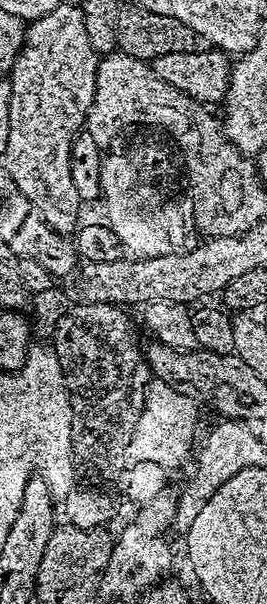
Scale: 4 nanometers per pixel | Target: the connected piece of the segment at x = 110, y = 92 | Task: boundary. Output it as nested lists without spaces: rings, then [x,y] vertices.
[[[118,51],[106,54],[98,62],[95,71],[95,92],[89,102],[89,108],[85,114],[85,119],[91,122],[91,126],[96,128],[104,123],[113,123],[117,119],[123,121],[152,121],[158,122],[159,125],[167,126],[170,131],[175,133],[176,137],[189,141],[195,131],[193,125],[195,117],[200,114],[200,104],[191,105],[192,98],[185,95],[181,91],[177,91],[173,87],[169,87],[167,83],[161,79],[157,79],[154,72],[145,70],[144,62],[139,61],[136,57],[130,57]]]

